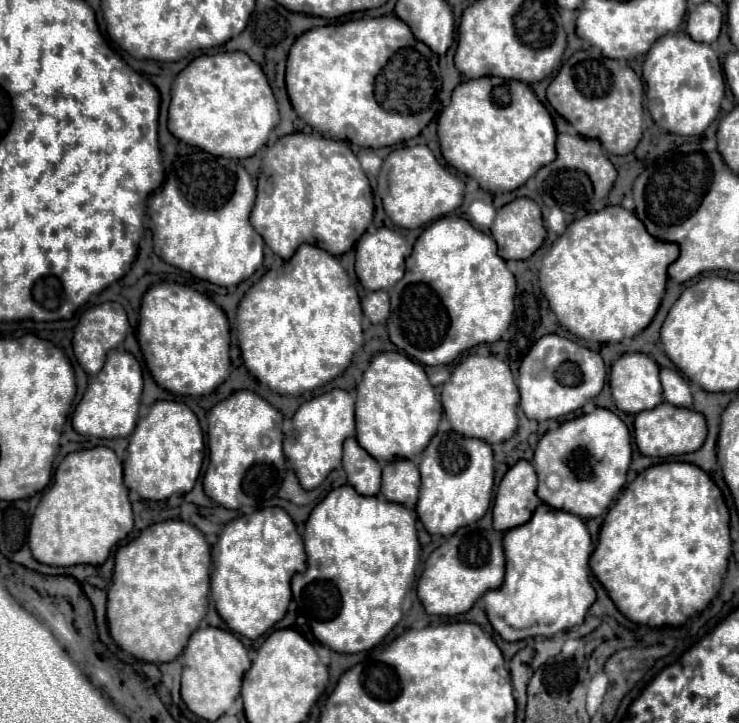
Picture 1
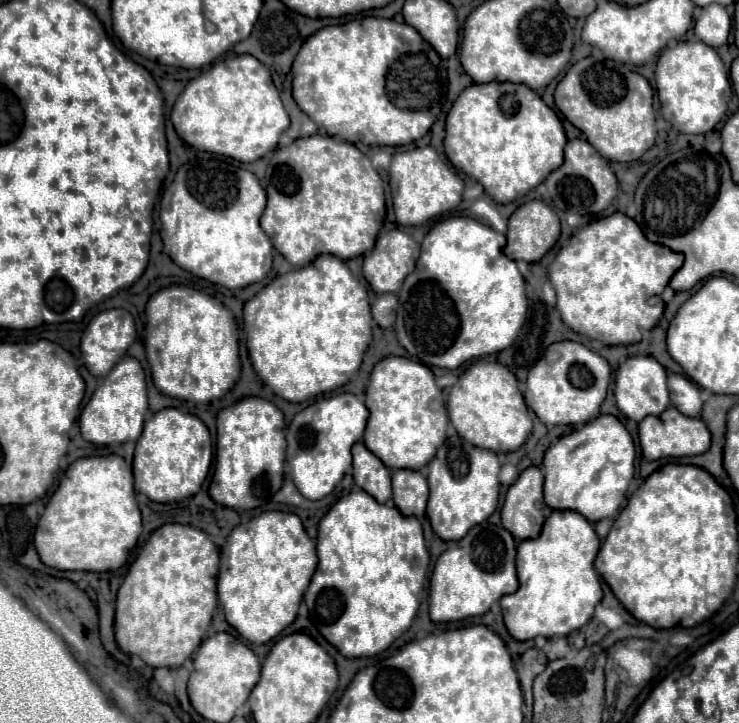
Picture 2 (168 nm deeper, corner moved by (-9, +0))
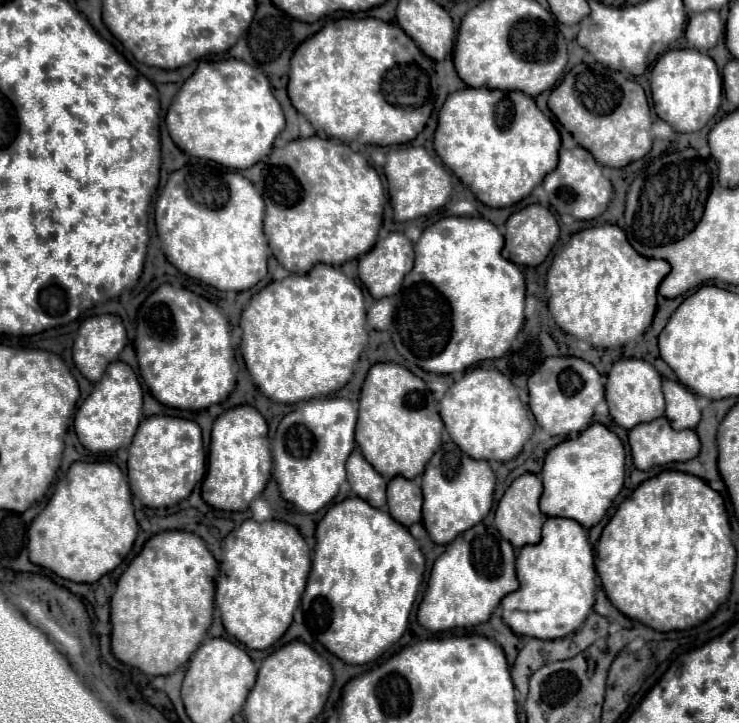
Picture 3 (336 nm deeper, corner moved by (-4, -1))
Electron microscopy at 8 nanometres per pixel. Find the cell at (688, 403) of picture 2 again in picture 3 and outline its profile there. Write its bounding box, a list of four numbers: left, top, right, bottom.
[663,380,701,430]

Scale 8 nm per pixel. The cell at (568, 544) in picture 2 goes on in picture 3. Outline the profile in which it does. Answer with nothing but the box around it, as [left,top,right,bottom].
[503,518,597,640]

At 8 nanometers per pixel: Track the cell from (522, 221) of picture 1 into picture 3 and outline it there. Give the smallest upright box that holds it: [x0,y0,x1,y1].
[503,204,559,266]

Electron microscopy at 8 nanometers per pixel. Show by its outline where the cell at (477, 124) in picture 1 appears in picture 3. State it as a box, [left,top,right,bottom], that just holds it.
[433,88,561,208]

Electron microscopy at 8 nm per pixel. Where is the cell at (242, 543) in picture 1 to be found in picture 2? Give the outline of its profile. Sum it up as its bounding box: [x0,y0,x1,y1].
[218,511,318,645]

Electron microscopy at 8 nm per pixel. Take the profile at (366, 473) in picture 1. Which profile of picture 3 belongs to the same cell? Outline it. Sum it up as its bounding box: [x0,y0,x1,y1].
[347,450,387,506]

